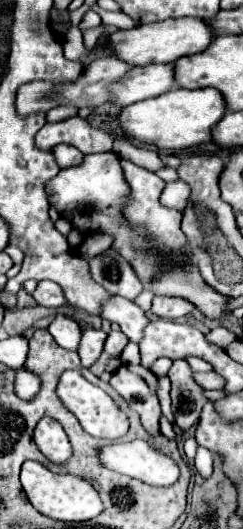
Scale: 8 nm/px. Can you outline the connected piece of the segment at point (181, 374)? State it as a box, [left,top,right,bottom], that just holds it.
[168,359,208,431]

